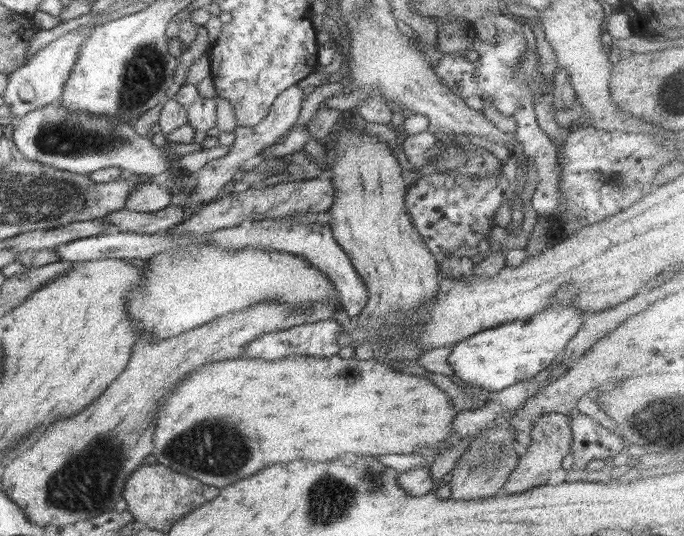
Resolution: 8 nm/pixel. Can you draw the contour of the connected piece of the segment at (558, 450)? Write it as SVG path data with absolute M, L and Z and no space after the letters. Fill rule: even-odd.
M544 413L533 425L531 443L528 450L519 458L516 470L504 485L506 495L520 494L521 492L546 485L548 477L556 470L562 469L564 456L571 452L573 441L569 415L558 413Z

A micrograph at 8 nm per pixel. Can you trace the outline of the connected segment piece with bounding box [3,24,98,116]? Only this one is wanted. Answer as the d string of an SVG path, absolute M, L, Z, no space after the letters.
M95 24L91 27L82 25L69 31L63 37L60 36L57 40L50 42L48 46L42 48L26 63L9 74L3 99L5 104L11 108L13 116L24 116L33 110L60 100L65 82L71 77L73 66L76 64L77 52L80 50L80 46L84 44L84 40L90 36L89 32L97 26Z

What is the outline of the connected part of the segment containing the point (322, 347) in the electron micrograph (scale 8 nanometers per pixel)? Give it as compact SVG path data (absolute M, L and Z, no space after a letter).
M326 319L313 323L294 325L293 327L269 332L246 344L244 358L262 358L262 360L280 360L287 356L330 357L338 355L341 346L338 344L341 325L334 319Z

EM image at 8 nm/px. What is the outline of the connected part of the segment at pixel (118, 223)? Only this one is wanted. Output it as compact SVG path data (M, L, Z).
M177 201L153 213L134 212L124 207L99 219L109 224L111 232L156 234L167 232L170 227L189 216L184 214Z

